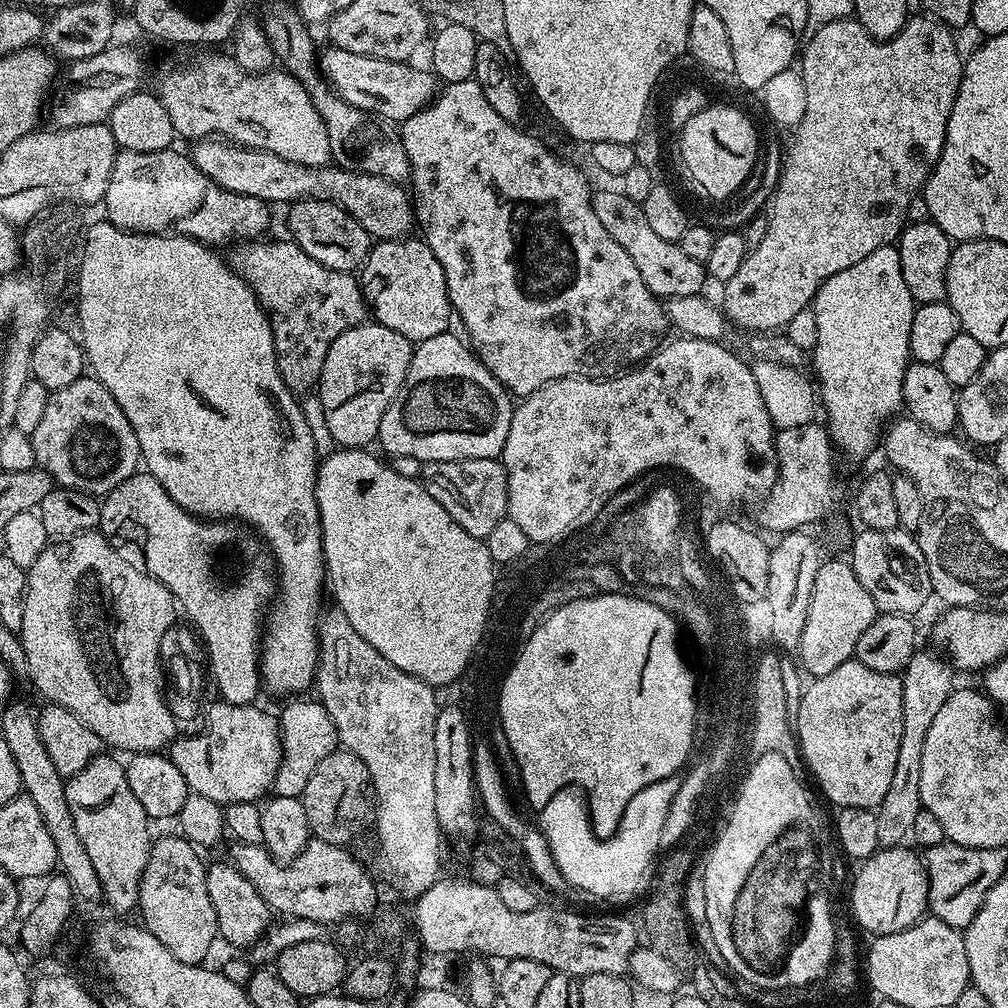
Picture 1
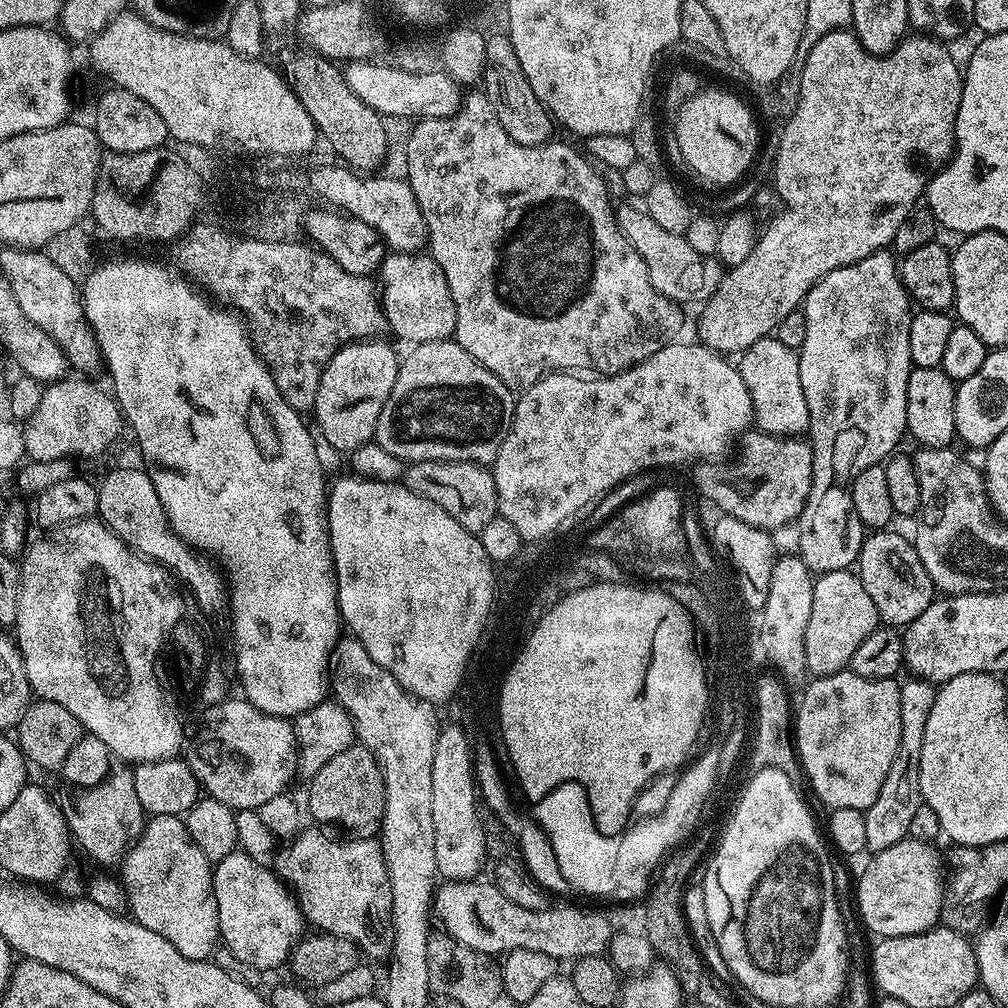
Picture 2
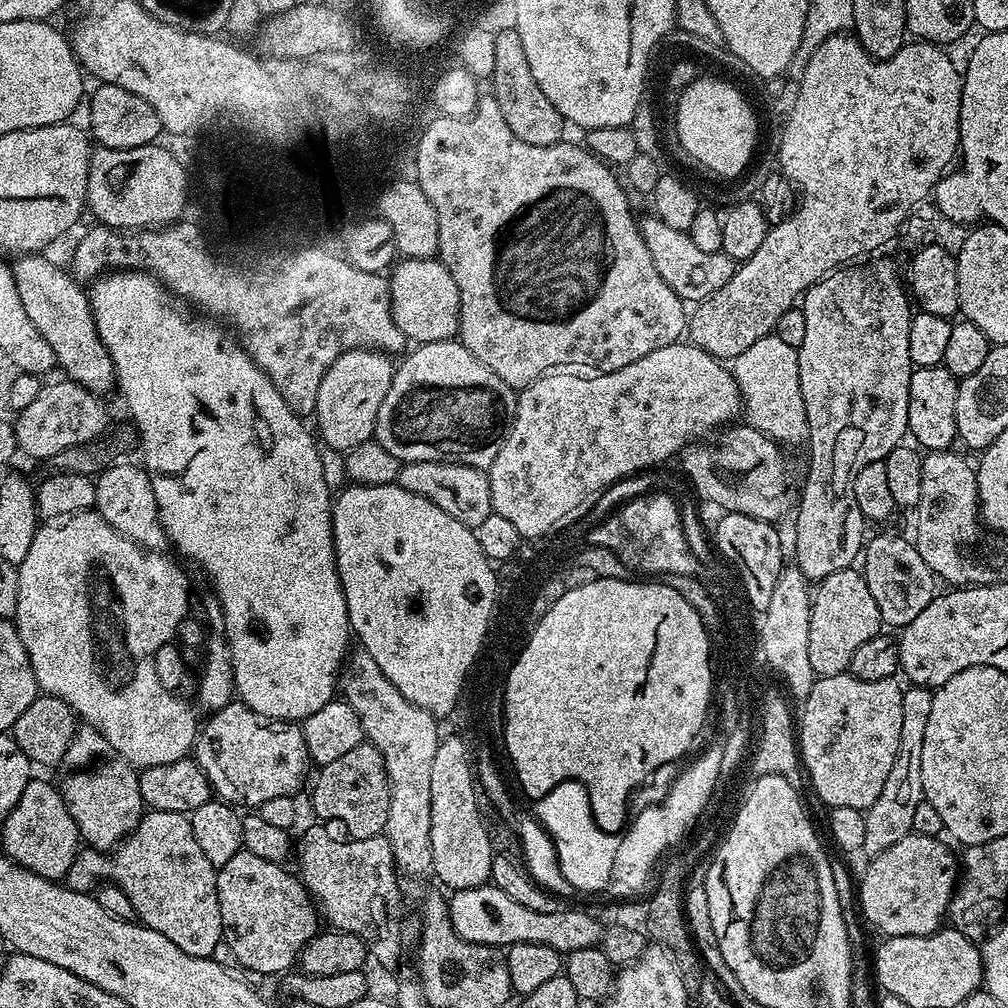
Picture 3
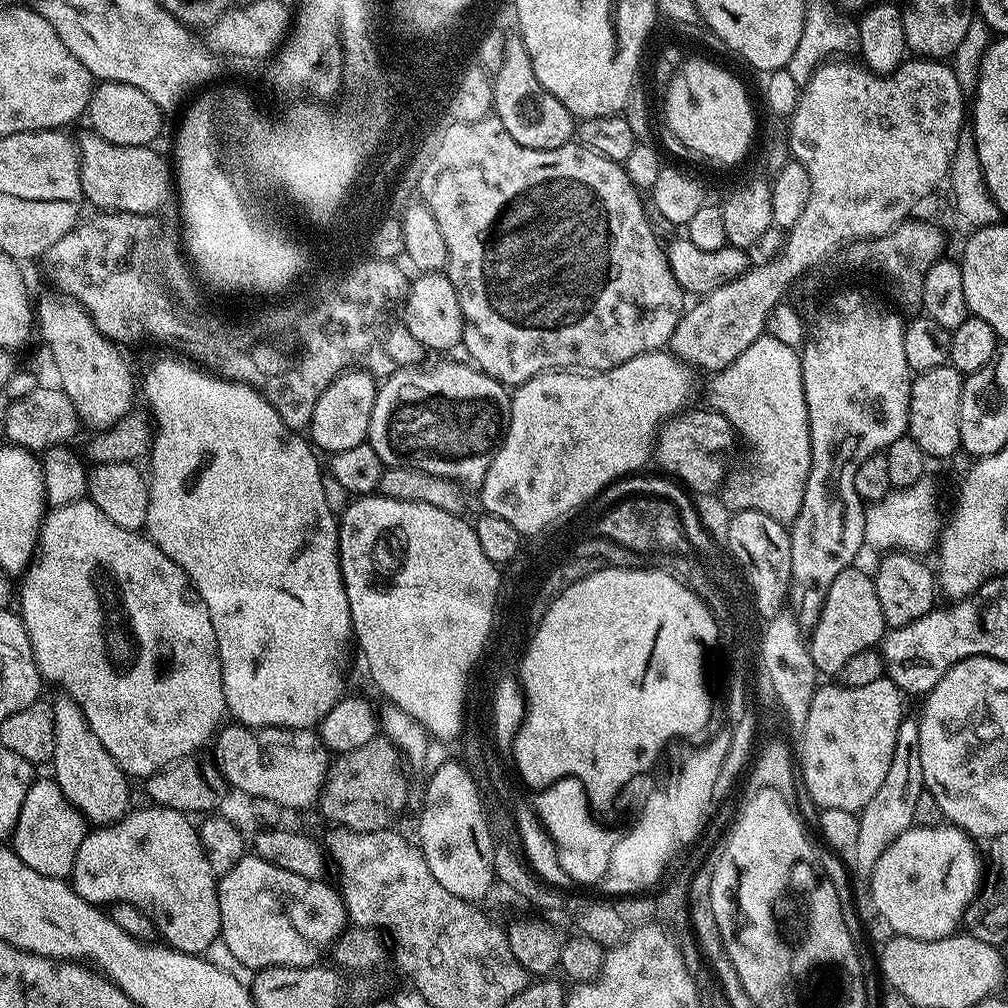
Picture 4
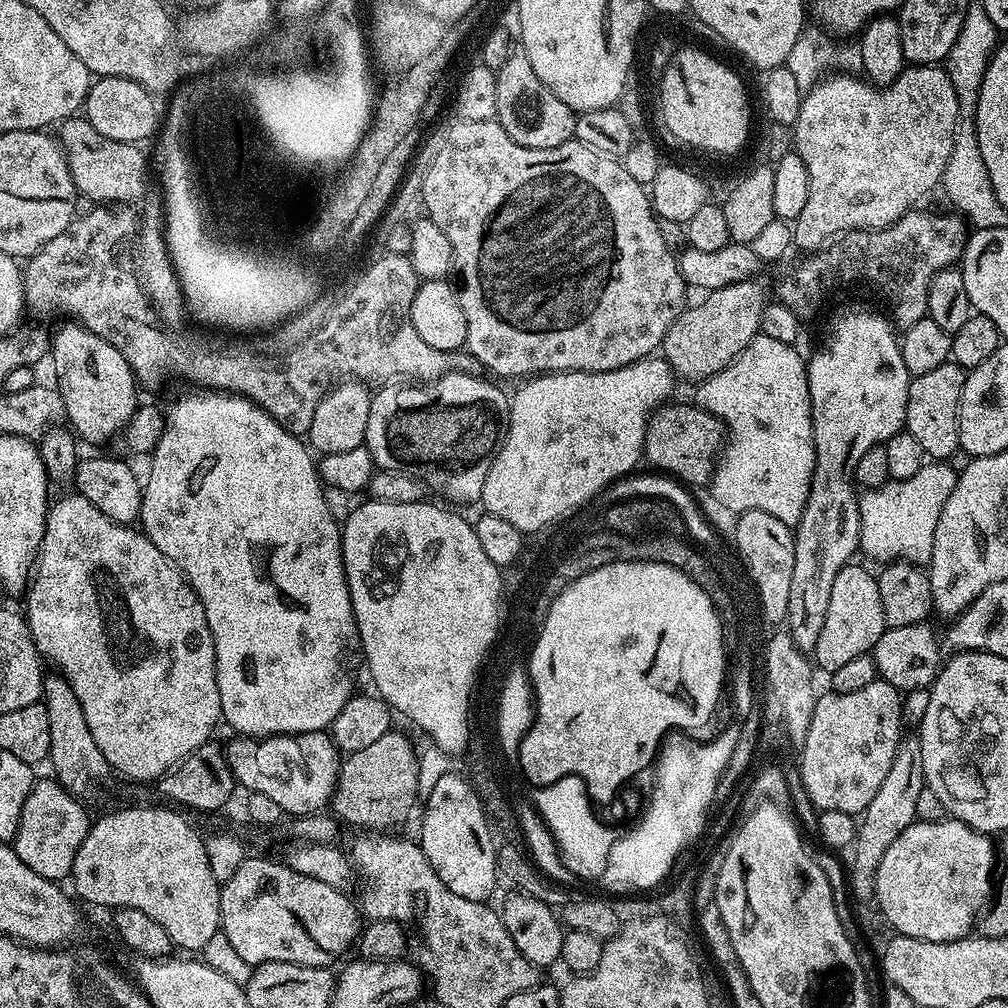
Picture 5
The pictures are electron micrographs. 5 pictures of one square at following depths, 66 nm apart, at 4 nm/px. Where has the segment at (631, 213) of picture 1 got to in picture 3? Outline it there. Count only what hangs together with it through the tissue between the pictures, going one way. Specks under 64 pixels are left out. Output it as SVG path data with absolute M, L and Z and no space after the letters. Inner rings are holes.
M656 215L639 217L638 227L646 250L650 252L654 270L658 272L662 282L666 282L666 286L670 286L670 290L674 290L674 294L678 294L681 300L699 302L710 298L718 290L722 290L722 286L726 286L726 282L732 277L734 261L725 252L698 250L698 246L694 246L687 232L666 226L666 222L662 222Z

